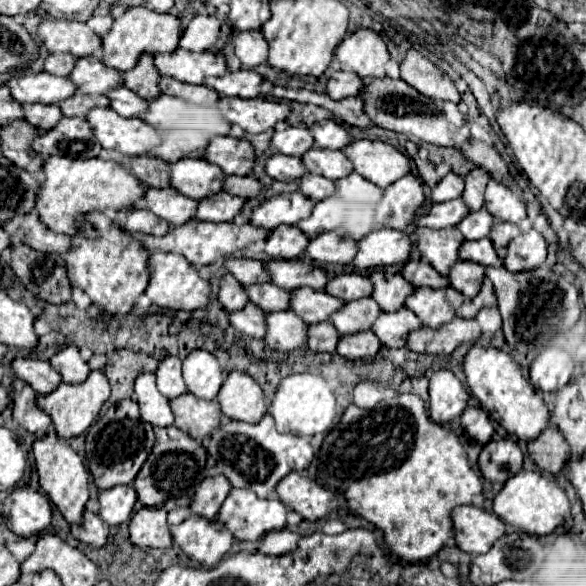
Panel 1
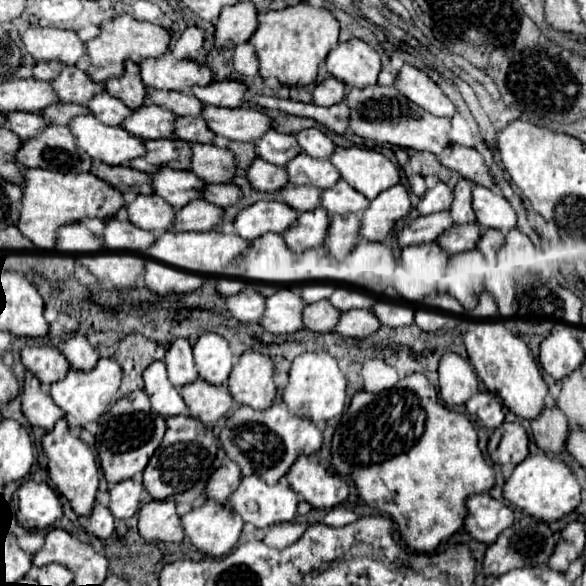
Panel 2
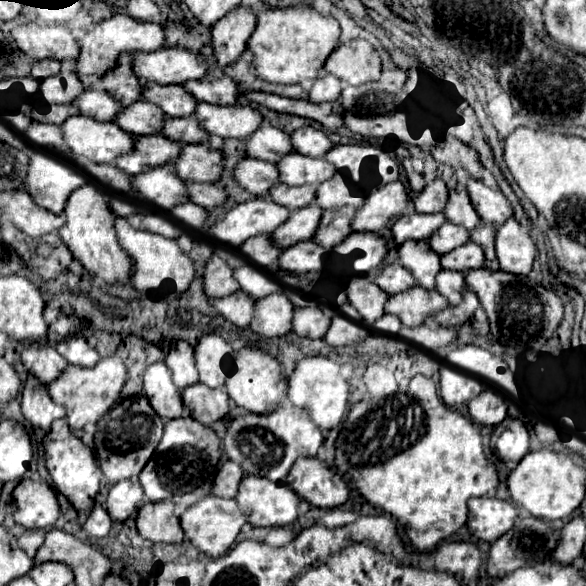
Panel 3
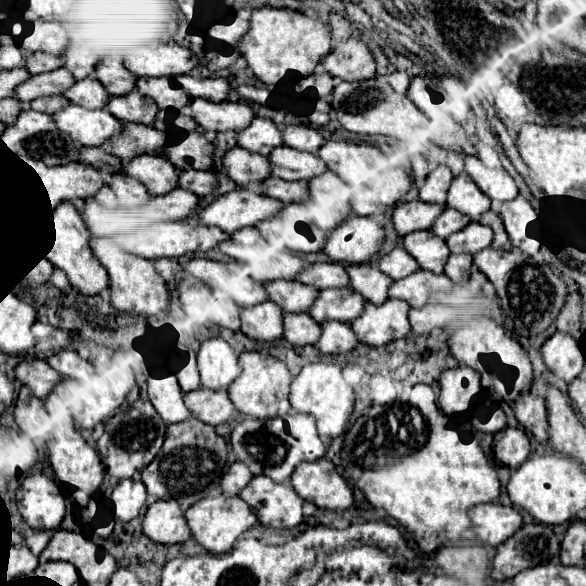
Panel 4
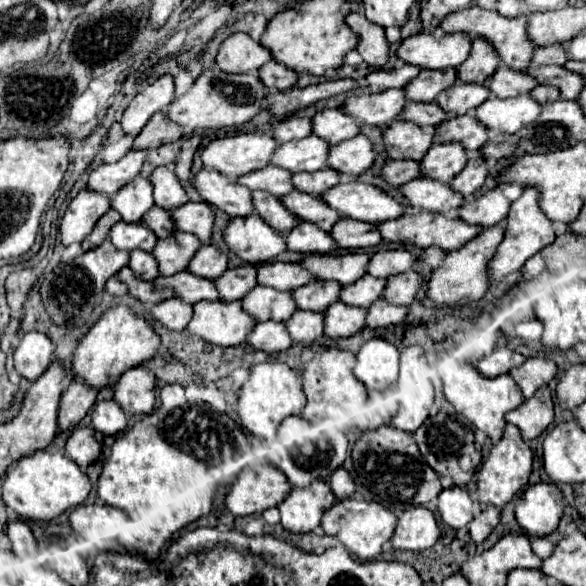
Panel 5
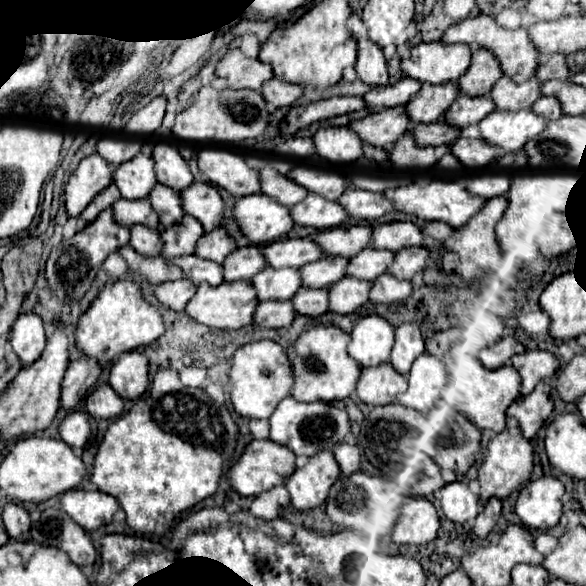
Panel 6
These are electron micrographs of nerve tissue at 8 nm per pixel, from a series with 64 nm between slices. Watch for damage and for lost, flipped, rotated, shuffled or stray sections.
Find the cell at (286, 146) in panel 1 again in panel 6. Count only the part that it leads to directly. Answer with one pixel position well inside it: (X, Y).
(339, 146)

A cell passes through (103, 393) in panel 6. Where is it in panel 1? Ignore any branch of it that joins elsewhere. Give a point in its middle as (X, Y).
(475, 423)

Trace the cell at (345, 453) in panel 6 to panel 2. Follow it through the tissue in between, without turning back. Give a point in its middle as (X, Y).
(226, 480)

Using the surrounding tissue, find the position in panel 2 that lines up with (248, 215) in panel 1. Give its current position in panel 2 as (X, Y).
(241, 226)

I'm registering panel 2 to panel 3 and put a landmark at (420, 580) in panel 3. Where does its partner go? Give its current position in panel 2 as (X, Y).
(422, 580)

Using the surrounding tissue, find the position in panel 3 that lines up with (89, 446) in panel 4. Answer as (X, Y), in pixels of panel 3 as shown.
(87, 444)

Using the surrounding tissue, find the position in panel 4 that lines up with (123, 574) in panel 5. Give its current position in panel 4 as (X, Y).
(460, 566)

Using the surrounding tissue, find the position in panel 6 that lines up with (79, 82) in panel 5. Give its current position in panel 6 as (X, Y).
(74, 103)

